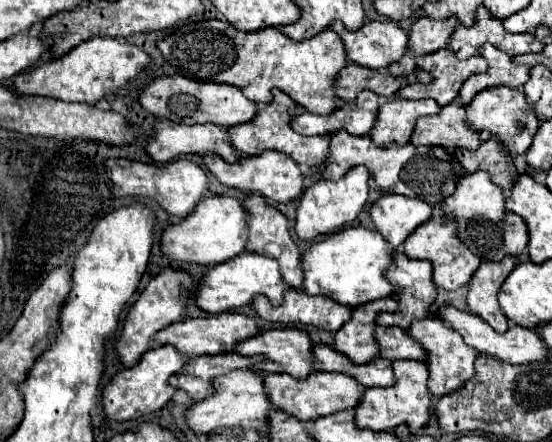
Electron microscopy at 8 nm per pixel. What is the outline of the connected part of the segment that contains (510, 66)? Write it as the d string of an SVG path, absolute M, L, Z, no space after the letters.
M482 45L480 55L488 61L488 71L482 75L472 75L468 77L468 81L464 81L460 89L460 99L464 103L472 101L476 93L488 87L506 85L522 89L530 77L530 65L516 65L514 57L508 57L508 53L496 49L494 45Z

